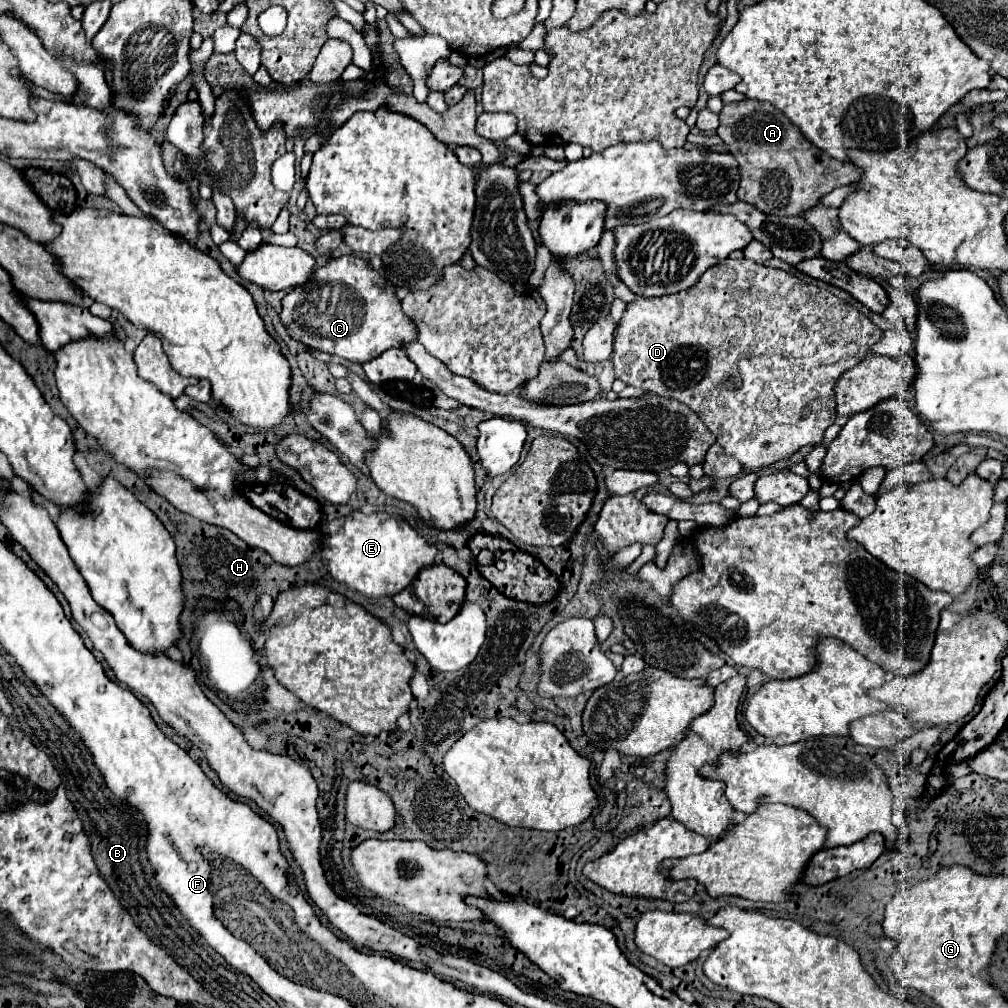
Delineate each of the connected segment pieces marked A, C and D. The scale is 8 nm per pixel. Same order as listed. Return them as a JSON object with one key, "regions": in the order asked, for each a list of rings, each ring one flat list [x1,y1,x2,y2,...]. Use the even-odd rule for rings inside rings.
{"regions":[[[741,100,725,104,719,112,717,136,729,146,741,166,741,188,737,198,757,206,757,210,765,214,801,216,809,208,815,208,831,190,861,178,861,168,829,158,769,102]],[[355,254,331,260,331,270,329,262,323,268,317,268,309,278,309,284,293,288,283,298,283,310,279,316,293,340,311,350,335,354,332,356,333,363,344,367,347,364,353,373,363,379,366,375,360,364,373,360,389,348,399,348,417,338,413,322,401,310,395,288,385,282,367,264,367,260]],[[727,258,721,264,709,268,695,286,679,292,679,294,669,294,661,298,637,298,631,302,625,310,625,316,621,318,621,324,617,328,615,336,615,374,619,380,625,380,627,384,641,388,645,392,665,396,665,398,675,398,683,404,687,404,701,420,705,426,709,426,709,432,717,436,717,444,725,448,725,454,733,456,745,470,759,470,767,468,779,460,791,458,799,448,803,446,817,446,823,444,823,434,825,430,835,422,837,412,835,412,835,382,837,378,857,366,865,356,871,354,871,346,877,344,883,338,883,330,875,326,865,314,861,314,855,306,847,304,845,300,837,298,829,290,823,290,815,284,807,284,799,280,797,276,777,270,777,268,767,268,763,264,757,264,753,260,733,260]]]}

